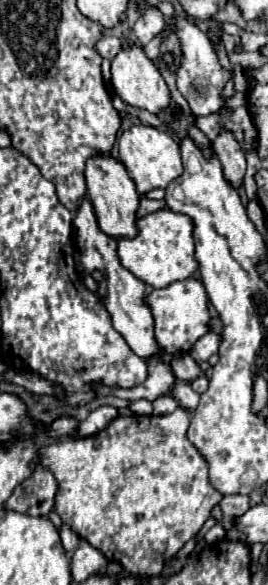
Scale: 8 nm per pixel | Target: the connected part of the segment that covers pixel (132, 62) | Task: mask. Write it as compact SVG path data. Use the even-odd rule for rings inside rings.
M139 45L121 49L121 53L117 53L117 57L111 59L111 85L125 103L153 111L153 113L159 113L165 107L169 107L169 101L171 101L169 89L159 73L159 69L155 67L153 61L147 59L147 55L143 53L143 49Z

